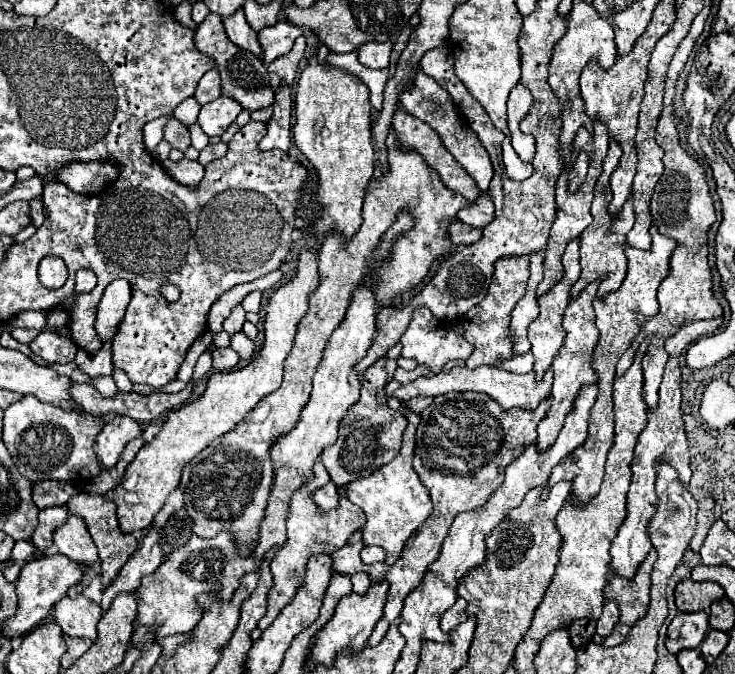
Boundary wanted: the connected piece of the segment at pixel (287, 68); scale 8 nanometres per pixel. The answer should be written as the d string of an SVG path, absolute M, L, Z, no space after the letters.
M300 36L296 38L292 50L284 56L280 56L278 60L274 60L270 66L268 66L268 74L270 74L270 84L274 88L274 92L280 90L280 84L286 82L286 84L292 84L294 76L296 76L296 70L298 70L298 64L304 56L304 50L306 50L306 38Z

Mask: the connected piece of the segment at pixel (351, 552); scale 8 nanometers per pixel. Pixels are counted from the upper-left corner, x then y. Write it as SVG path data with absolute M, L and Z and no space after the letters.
M362 532L350 536L344 548L340 548L336 554L332 554L334 560L334 570L342 575L351 576L359 572L359 566L364 566L360 560L360 550L364 548L362 544Z

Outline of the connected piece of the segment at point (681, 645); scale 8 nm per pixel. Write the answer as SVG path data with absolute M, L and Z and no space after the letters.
M694 612L694 614L678 614L670 626L668 626L668 638L666 648L672 654L678 654L686 648L698 648L700 642L706 638L710 626L706 612Z

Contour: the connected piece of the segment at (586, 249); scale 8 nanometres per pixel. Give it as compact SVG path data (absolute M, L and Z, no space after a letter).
M610 140L610 150L608 150L608 156L604 158L604 170L596 182L596 188L594 188L594 202L592 202L592 218L594 222L582 232L580 236L580 266L582 266L582 274L578 278L578 282L572 286L570 290L570 300L574 300L586 286L588 282L594 282L594 280L600 280L598 284L598 298L604 300L606 294L618 290L626 278L626 254L624 254L624 244L626 244L626 234L632 230L634 226L634 212L632 212L632 198L624 204L622 212L618 214L618 218L610 218L610 214L606 214L606 206L612 198L612 192L610 192L610 174L618 168L618 158L620 158L622 150L620 146Z

